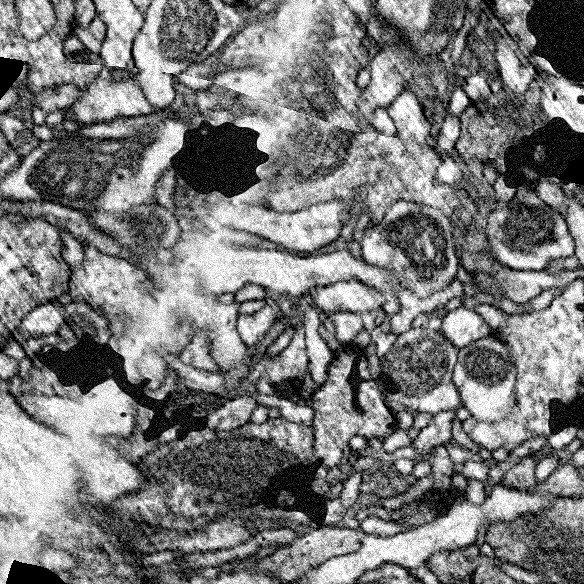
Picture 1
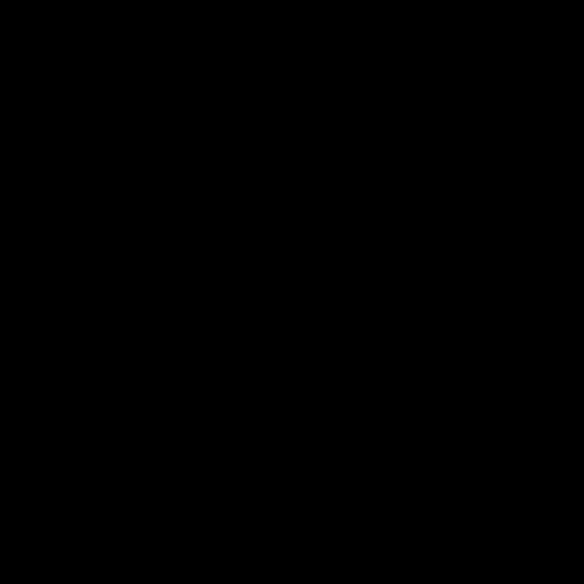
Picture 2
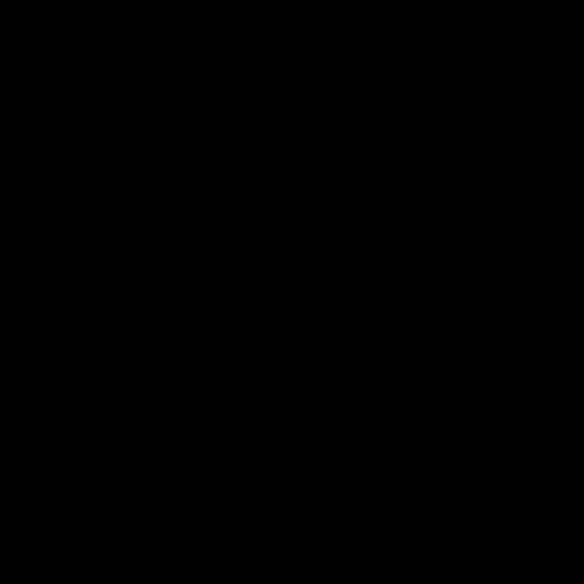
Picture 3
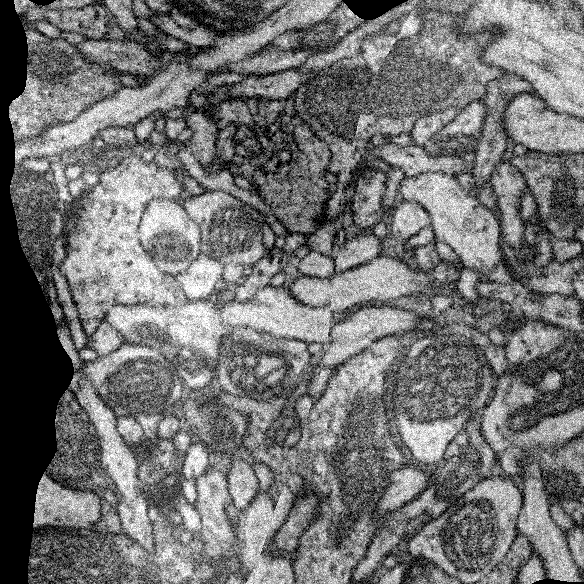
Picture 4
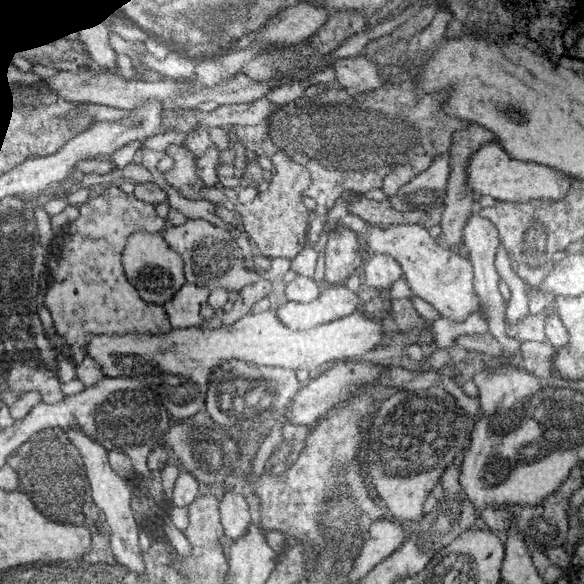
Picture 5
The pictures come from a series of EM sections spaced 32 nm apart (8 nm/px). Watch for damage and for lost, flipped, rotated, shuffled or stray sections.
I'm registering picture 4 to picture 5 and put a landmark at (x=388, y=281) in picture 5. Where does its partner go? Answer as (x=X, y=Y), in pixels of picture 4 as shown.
(x=415, y=228)

